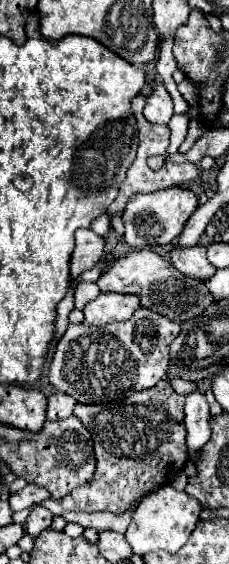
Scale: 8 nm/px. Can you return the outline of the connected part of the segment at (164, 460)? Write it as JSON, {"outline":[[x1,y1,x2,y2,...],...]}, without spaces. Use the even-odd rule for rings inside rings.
{"outline":[[162,380,154,388,134,392,124,400,110,402,110,404,76,404,74,414,80,418,80,422,86,426,86,430,92,434,94,442,94,454,96,454,96,474,92,480,84,486,74,488,70,494,66,494,60,500,46,500,42,506,46,506,52,514,64,514,68,510,84,510,84,512,114,512,122,514,126,512,134,502,144,498,146,494,158,490,160,486,170,484,178,472,182,472,184,464,188,462,188,450,186,450,186,428,184,428,184,396,176,394,168,380]]}

